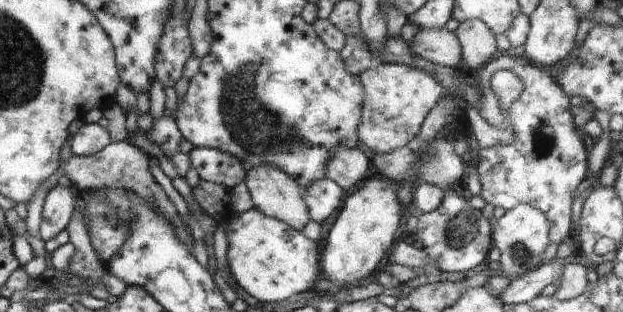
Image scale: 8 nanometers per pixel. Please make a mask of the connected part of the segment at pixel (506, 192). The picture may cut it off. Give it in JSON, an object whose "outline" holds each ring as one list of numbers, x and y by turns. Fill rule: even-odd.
{"outline":[[501,55,483,67,478,92,481,118,492,127,508,122,514,134,512,143,478,148,480,197,494,208,509,210,528,204,539,209,549,225,549,242,559,246,570,238,574,192,588,177,588,155,579,121,569,112,569,97,558,85,554,71,532,65,525,57,511,55],[498,70,511,71,523,85,520,97,505,111,500,107,490,83]]}

